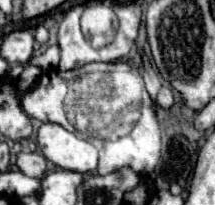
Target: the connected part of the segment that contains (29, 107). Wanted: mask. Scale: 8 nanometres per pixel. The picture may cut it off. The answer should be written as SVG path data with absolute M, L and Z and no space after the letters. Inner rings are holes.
M49 70L43 72L37 84L23 94L23 110L43 122L57 122L69 130L71 122L65 114L65 96L69 92L71 72Z

